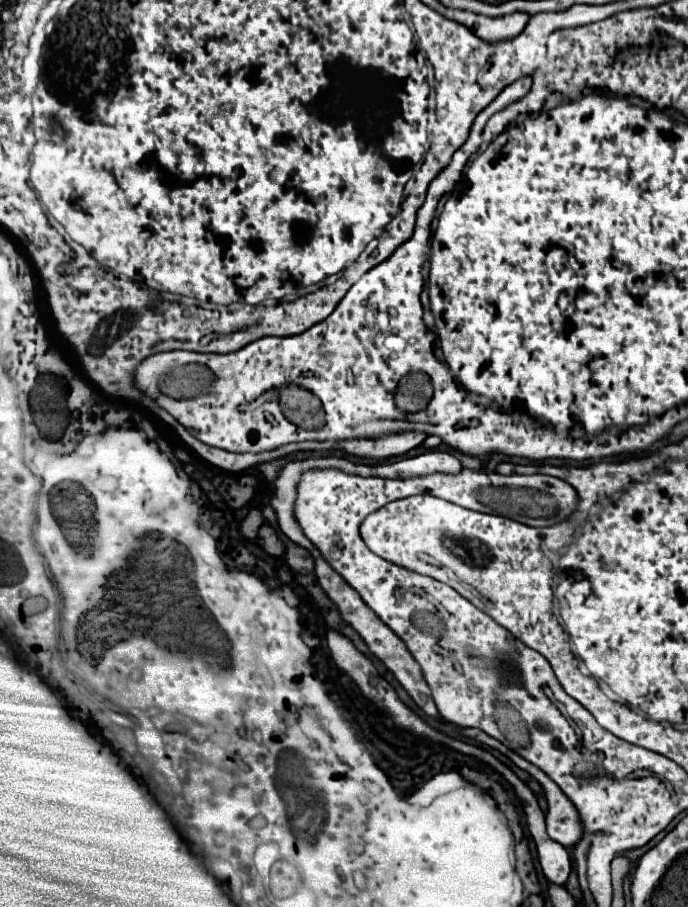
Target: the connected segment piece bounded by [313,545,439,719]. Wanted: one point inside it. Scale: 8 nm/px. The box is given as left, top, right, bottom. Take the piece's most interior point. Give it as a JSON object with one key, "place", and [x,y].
{"place":[382,641]}

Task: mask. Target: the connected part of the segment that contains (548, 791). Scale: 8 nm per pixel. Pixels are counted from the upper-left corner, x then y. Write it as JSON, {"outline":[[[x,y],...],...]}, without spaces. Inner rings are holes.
{"outline":[[[531,765],[531,775],[543,785],[545,797],[549,801],[547,833],[551,835],[551,839],[559,841],[567,849],[575,847],[583,837],[583,821],[577,807],[571,799],[567,799],[559,785],[551,777],[547,777],[539,767]]]}

